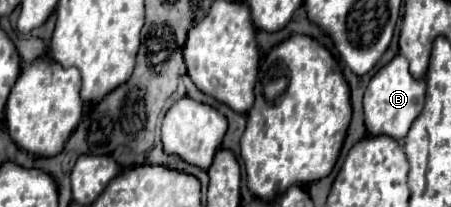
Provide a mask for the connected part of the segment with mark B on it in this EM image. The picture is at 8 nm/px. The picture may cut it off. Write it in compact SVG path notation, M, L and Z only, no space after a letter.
M397 55L389 65L381 67L377 75L369 81L369 87L363 97L365 111L365 127L369 135L389 135L395 141L403 141L411 123L421 113L425 103L425 81L417 81L409 73L409 63L403 55Z

